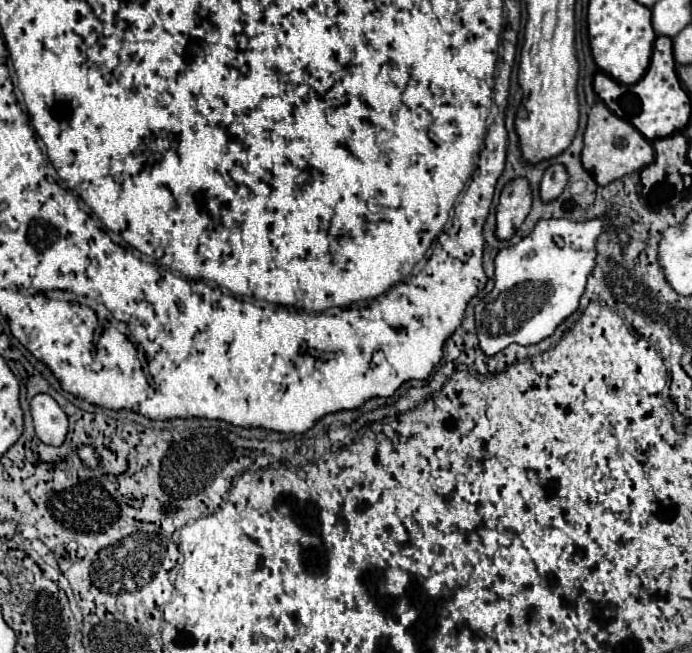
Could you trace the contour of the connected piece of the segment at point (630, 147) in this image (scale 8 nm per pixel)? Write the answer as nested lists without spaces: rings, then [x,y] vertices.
[[[596,102],[588,114],[588,126],[584,132],[584,150],[582,150],[582,164],[594,176],[600,186],[610,184],[616,178],[626,174],[638,172],[654,160],[652,142],[646,140],[630,122],[618,118],[608,110],[604,102]]]

